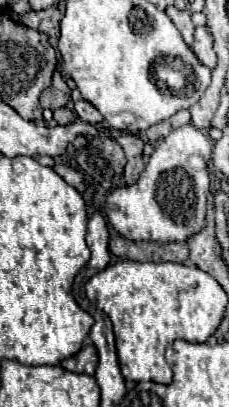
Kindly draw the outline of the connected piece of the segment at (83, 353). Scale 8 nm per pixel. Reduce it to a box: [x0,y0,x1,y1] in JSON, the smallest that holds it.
[76,344,98,376]

